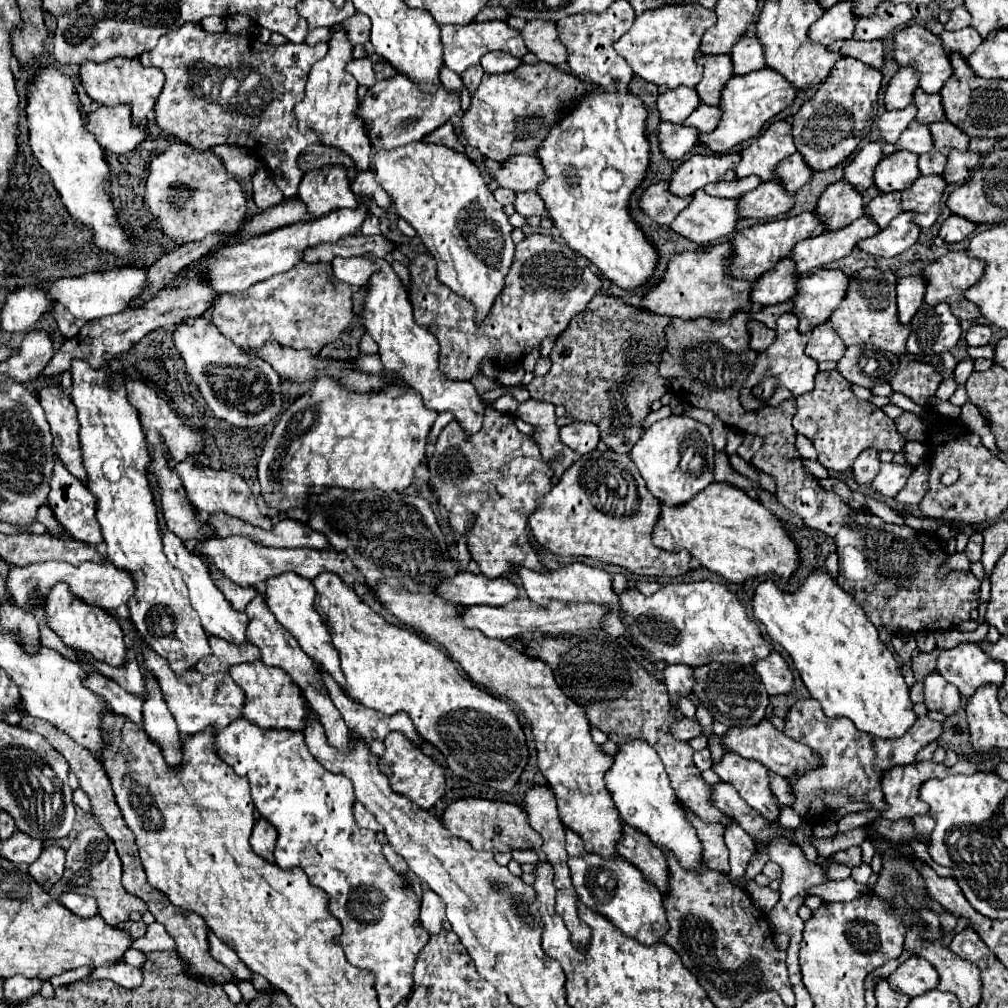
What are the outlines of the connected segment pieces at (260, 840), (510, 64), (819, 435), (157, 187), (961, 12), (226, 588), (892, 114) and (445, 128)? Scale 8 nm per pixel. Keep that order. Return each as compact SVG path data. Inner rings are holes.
M260 817L252 829L250 845L260 857L264 857L266 861L274 861L272 853L276 847L276 837L278 837L276 829L268 821L264 821L264 817Z
M492 51L480 59L480 65L482 65L484 73L508 73L520 65L520 59L512 57L510 53L504 53L504 51Z
M836 369L820 371L816 375L816 387L796 397L796 401L798 413L792 419L792 425L796 433L802 433L812 441L812 445L818 449L818 461L830 471L840 473L852 469L854 459L868 447L876 447L878 451L890 449L896 453L906 445L906 439L902 433L898 433L894 421L874 403L858 399L852 391L852 383L844 381Z
M174 139L168 143L168 147L158 153L150 161L148 179L146 179L146 191L144 191L144 205L152 213L152 217L158 221L160 231L170 239L170 245L186 245L198 239L204 239L206 235L234 235L242 227L248 211L248 199L250 195L242 191L240 183L228 175L222 159L212 153L212 149L198 151L194 145L184 143L180 139Z
M956 7L954 11L952 11L952 17L950 17L950 21L946 23L946 29L948 31L958 31L958 29L964 29L964 27L968 27L970 25L970 13L968 13L968 9L964 9L964 7Z
M208 565L210 571L212 571L212 577L216 581L216 585L222 589L222 593L228 597L228 601L234 605L236 611L244 611L248 601L258 593L254 587L240 587L240 585L234 585L232 581L228 581L214 565Z
M908 105L900 111L886 111L878 119L878 129L882 131L882 137L888 143L896 143L900 133L910 125L910 121L916 117L916 105Z
M448 121L448 123L444 123L442 127L438 127L436 131L432 131L428 137L424 137L424 141L434 141L434 143L440 143L440 145L452 147L452 149L456 149L456 151L464 151L464 145L460 143L458 135L454 133L452 121Z

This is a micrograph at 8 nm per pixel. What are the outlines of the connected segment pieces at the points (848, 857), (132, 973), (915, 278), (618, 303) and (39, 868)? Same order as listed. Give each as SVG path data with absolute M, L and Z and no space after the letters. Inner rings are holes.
M850 847L850 849L846 849L846 851L836 853L832 859L838 861L838 863L844 863L844 865L848 865L848 867L856 867L856 865L862 863L862 849L860 849L860 847Z
M124 963L120 965L110 965L110 967L104 967L104 969L94 969L92 971L92 977L96 979L112 979L116 983L120 983L122 987L138 987L142 983L142 973L136 971L134 967L128 967ZM138 977L138 979L136 979Z
M908 275L898 281L898 319L900 323L908 323L916 309L924 303L924 279L920 275Z
M596 295L586 313L576 317L568 329L556 339L550 353L552 367L546 377L534 377L526 389L536 401L548 401L552 405L564 405L564 409L578 421L590 421L598 425L602 441L616 453L628 453L642 435L642 421L650 413L650 405L668 393L672 381L658 375L660 357L666 349L666 327L670 317L656 315L652 311L624 303L614 295Z
M50 845L28 867L28 873L42 887L44 885L54 885L56 881L60 881L60 877L64 873L64 861L66 861L66 849L62 849L58 845Z

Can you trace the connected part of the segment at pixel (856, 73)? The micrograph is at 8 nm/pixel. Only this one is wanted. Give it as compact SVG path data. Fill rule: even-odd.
M844 39L834 41L830 49L846 57L842 57L836 63L836 69L832 69L828 81L820 85L816 95L810 101L806 101L792 119L794 145L802 153L806 163L816 171L830 169L846 161L870 135L878 111L878 91L882 87L882 73L878 69L884 65L884 43L880 39L876 41ZM870 65L876 69L872 69Z

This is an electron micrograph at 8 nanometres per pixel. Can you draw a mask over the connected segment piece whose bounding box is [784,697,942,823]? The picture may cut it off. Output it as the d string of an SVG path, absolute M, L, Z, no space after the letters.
M812 697L798 699L786 713L784 735L796 739L820 757L822 765L818 769L810 769L804 775L790 779L790 793L794 797L792 809L806 819L806 823L820 823L828 819L830 811L844 807L846 803L860 801L870 805L872 809L884 809L884 793L880 789L880 779L884 771L894 765L908 765L916 759L916 753L924 749L930 741L938 739L942 733L942 723L932 721L930 717L918 717L916 725L904 733L904 737L881 739L868 737L868 733L860 733L852 721L846 717L826 717L820 709L820 703Z

